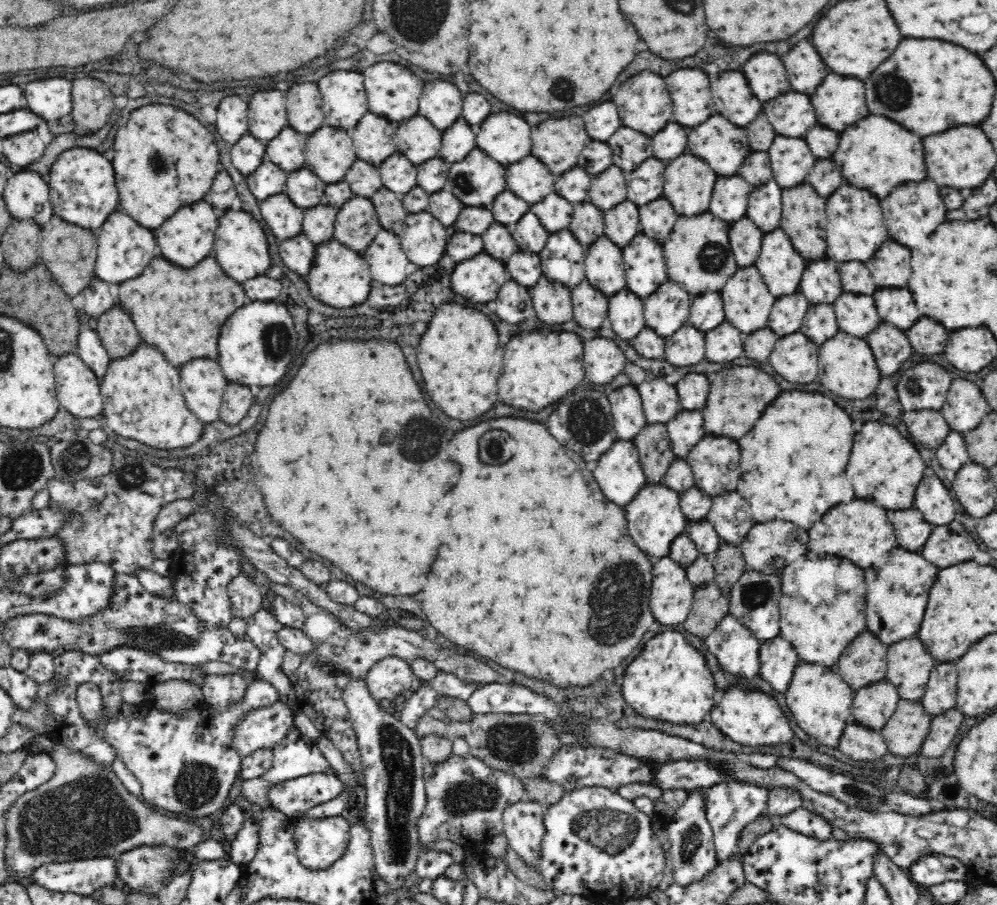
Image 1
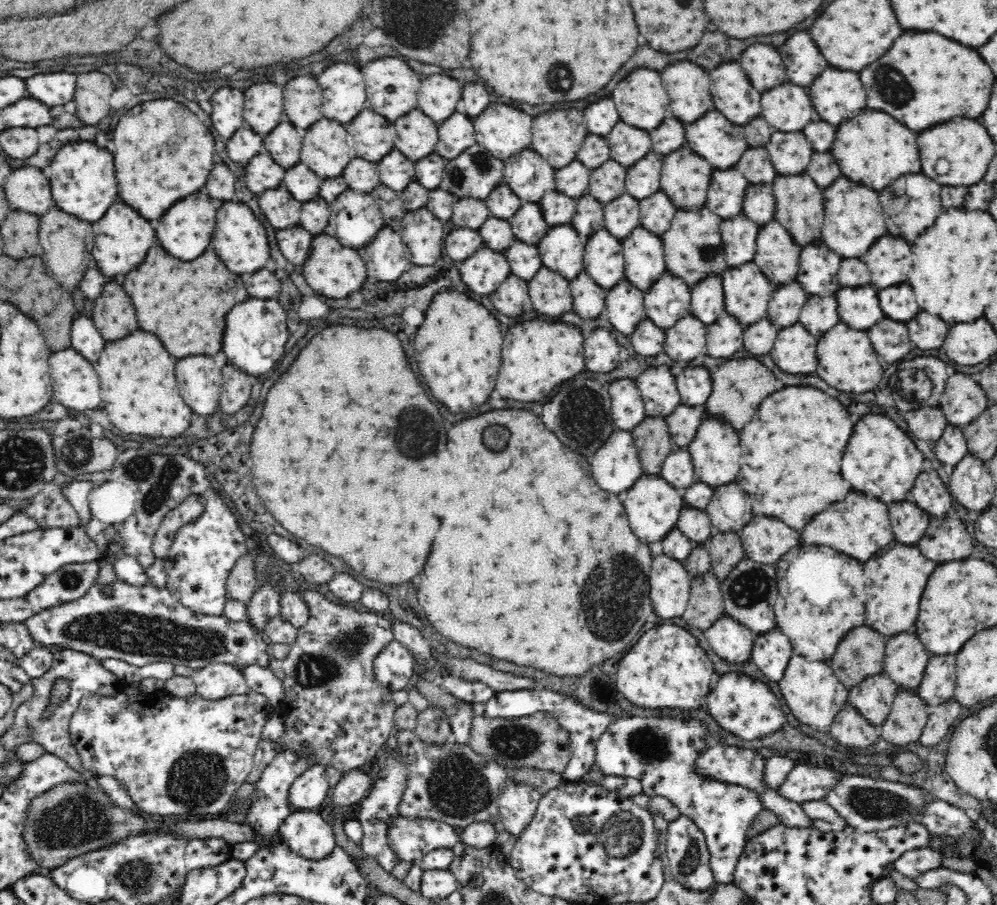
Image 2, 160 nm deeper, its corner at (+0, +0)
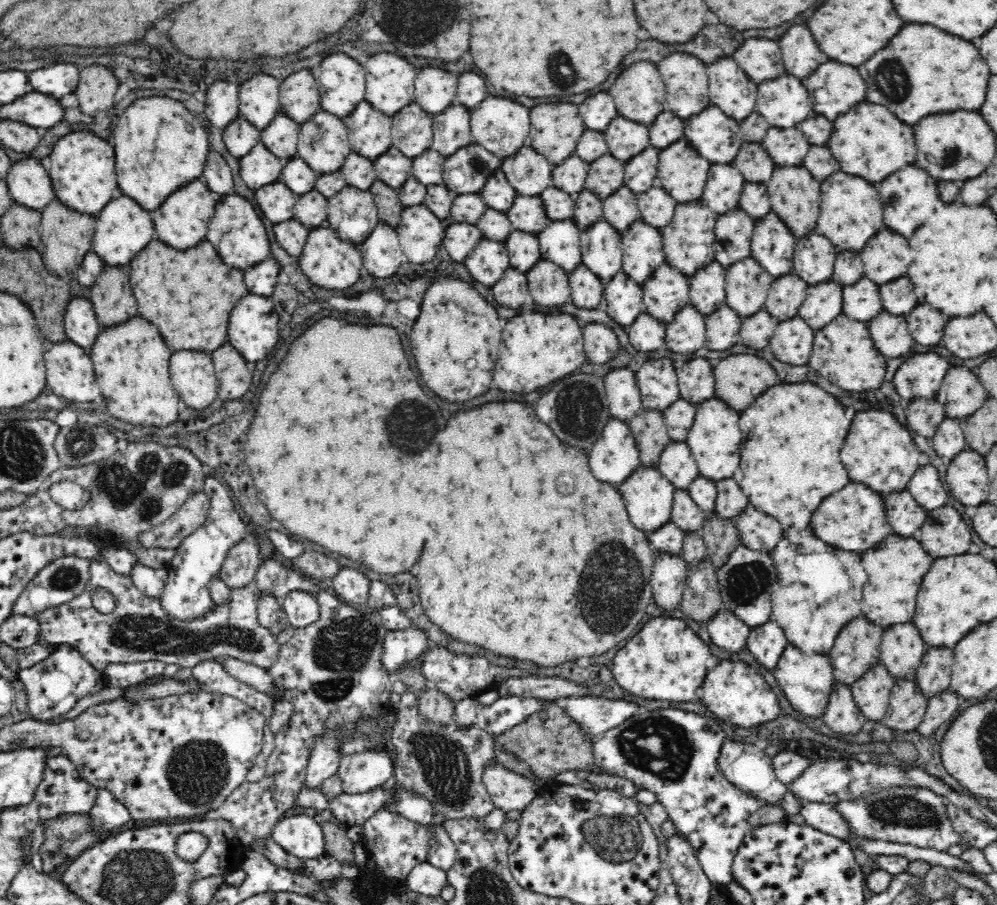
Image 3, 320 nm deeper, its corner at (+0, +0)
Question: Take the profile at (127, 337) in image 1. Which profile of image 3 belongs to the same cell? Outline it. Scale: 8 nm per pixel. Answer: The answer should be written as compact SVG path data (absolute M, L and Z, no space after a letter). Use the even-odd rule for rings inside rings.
M105 264L91 292L90 301L102 328L112 328L114 324L138 316L132 288L128 288L128 272L124 272L124 268Z

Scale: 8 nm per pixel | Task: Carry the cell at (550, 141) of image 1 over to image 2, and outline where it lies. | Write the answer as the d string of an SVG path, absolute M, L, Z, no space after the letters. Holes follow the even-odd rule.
M576 108L538 114L531 129L530 148L557 170L577 158L578 146L588 136L585 118Z

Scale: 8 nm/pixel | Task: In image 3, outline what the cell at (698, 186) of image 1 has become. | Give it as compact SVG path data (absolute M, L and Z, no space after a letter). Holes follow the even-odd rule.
M680 140L660 152L658 160L660 186L678 202L698 200L704 192L708 176L708 160L704 160L688 140Z

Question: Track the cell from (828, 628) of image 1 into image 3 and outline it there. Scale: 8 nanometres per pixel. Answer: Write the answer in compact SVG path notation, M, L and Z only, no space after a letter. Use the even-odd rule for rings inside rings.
M806 526L784 530L782 540L770 555L777 571L777 580L771 594L771 620L776 621L784 630L788 643L798 646L805 653L828 655L844 624L862 614L860 600L862 588L866 584L866 572L860 566L860 554L840 552L822 540L816 540L816 536L812 536L812 528Z

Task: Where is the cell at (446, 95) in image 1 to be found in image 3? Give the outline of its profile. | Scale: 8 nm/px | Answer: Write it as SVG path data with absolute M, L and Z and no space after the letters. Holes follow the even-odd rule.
M421 68L415 78L415 103L430 115L446 110L455 102L459 74L440 68Z

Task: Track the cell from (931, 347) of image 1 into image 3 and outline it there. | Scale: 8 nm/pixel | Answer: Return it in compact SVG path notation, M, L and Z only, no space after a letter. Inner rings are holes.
M922 304L922 306L916 306L906 316L906 320L914 340L922 346L930 346L940 342L948 316L944 316L942 312L936 312L936 308L928 308L928 304Z

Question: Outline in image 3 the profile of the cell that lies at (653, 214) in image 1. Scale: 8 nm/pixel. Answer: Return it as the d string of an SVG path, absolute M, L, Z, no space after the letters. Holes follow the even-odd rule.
M660 186L637 195L640 218L644 219L646 224L656 226L658 229L670 224L674 216L674 204L676 202Z

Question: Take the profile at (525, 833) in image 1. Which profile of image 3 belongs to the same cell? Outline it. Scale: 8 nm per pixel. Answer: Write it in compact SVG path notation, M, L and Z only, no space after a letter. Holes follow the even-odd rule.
M496 758L485 768L483 781L495 807L506 812L524 811L541 790L538 783L507 770Z

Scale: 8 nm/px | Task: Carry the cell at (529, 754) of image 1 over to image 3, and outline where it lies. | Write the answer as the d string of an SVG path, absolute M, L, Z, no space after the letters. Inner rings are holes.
M554 702L544 704L538 712L528 715L522 724L508 729L495 738L495 744L506 748L522 761L526 761L534 777L550 780L564 771L581 770L596 774L608 774L597 768L593 758L595 738L588 736L566 710Z

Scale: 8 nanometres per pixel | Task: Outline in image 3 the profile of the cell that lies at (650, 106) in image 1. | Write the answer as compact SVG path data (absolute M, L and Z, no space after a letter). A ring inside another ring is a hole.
M638 62L628 66L608 88L612 100L616 100L617 111L625 119L652 124L664 110L662 102L666 96L658 68L650 62Z

